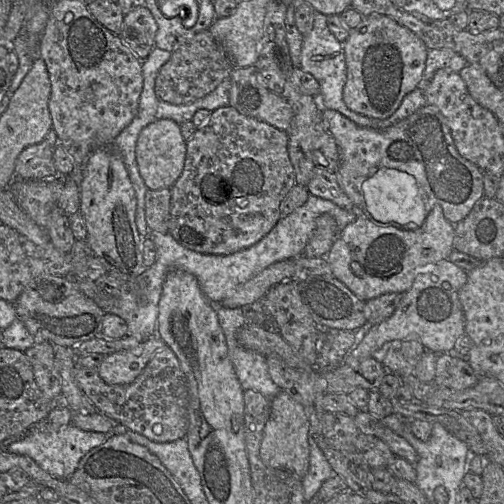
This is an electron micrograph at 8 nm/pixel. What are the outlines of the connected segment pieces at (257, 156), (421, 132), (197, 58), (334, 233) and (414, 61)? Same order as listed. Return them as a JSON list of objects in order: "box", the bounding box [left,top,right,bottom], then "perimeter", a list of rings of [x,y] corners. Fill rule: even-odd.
[{"box":[169,106,296,255],"perimeter":[[[232,106],[213,112],[205,126],[187,141],[184,168],[171,187],[169,233],[182,246],[202,254],[228,255],[267,235],[282,218],[280,204],[296,185],[288,154],[287,132],[241,114]]]},{"box":[322,105,484,230],"perimeter":[[[425,105],[398,123],[379,130],[361,127],[334,110],[323,109],[322,118],[339,147],[338,183],[357,213],[363,210],[381,223],[416,230],[429,212],[440,206],[444,217],[455,225],[484,196],[484,172],[459,154],[436,106]]]},{"box":[155,29,232,105],"perimeter":[[[209,29],[200,31],[171,53],[156,77],[155,93],[159,100],[183,105],[201,99],[212,92],[224,79],[230,77],[232,63]]]},{"box":[303,213,339,258],"perimeter":[[[324,213],[315,218],[316,227],[303,254],[308,258],[326,258],[339,236],[337,222],[333,216]]]},{"box":[342,14,428,119],"perimeter":[[[380,14],[363,17],[342,44],[347,76],[343,100],[351,111],[369,118],[387,119],[403,98],[421,84],[428,48],[392,18]]]}]

